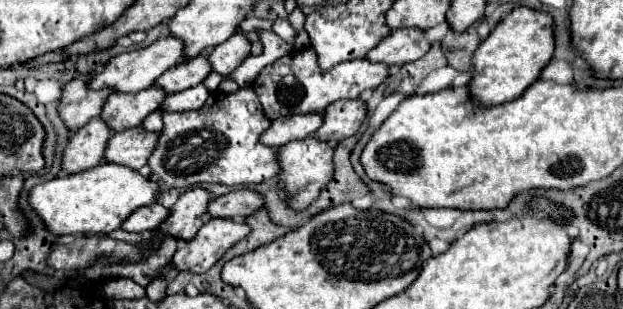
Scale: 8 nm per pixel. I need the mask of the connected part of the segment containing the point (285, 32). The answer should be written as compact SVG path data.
M278 19L278 21L274 23L272 31L274 31L276 35L280 35L280 37L282 37L284 41L288 41L288 43L294 43L294 39L296 39L296 35L298 35L298 31L290 25L288 19Z

